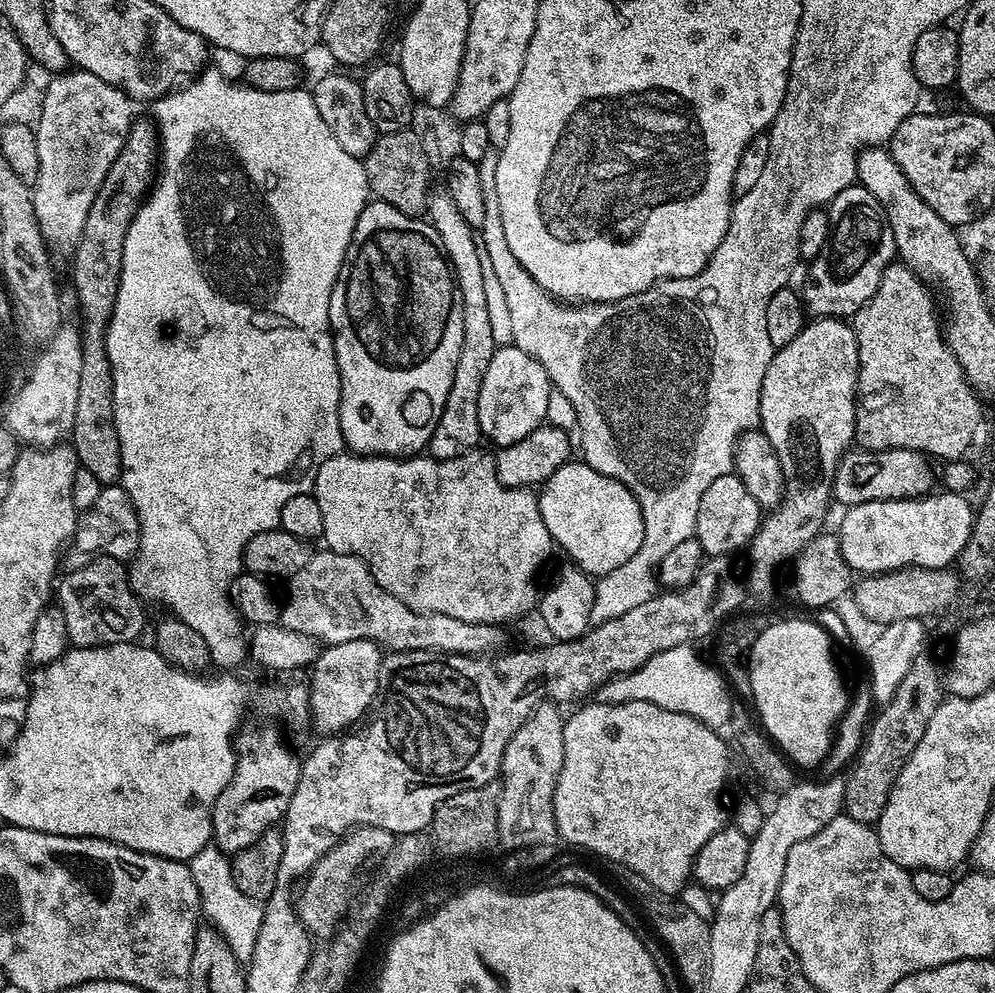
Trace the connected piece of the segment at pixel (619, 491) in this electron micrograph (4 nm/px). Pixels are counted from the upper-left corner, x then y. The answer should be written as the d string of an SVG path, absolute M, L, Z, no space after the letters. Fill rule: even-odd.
M583 462L564 464L538 488L542 522L567 559L593 578L610 574L638 553L644 519L634 494L626 485L598 474Z

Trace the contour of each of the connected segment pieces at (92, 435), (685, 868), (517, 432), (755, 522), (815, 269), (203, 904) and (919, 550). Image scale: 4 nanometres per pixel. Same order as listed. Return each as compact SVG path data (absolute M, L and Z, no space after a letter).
M137 119L129 130L127 136L124 138L124 145L118 154L118 158L110 166L110 170L106 174L106 178L102 182L102 186L98 190L98 194L94 198L94 206L90 206L90 214L86 214L86 226L82 230L82 238L78 242L75 252L70 257L72 263L72 286L76 290L76 296L80 299L80 316L84 319L82 323L82 335L80 337L80 345L82 346L82 374L78 378L78 406L74 409L74 426L72 427L72 435L70 437L70 446L76 451L76 459L79 467L90 470L90 474L94 474L94 478L98 478L101 486L115 484L120 479L120 471L122 470L122 446L118 442L118 430L114 422L114 382L112 381L112 367L110 366L110 358L106 354L106 346L104 345L104 335L107 334L108 323L111 320L111 314L114 310L114 302L116 301L116 294L118 286L120 285L120 271L122 270L122 250L126 242L126 230L130 226L130 222L134 218L134 214L140 208L142 201L145 199L146 193L154 182L154 173L158 168L158 133L156 125L151 119L140 120Z
M595 702L580 708L571 717L564 721L564 761L556 788L552 792L552 813L556 823L559 837L565 845L577 844L596 856L605 856L632 872L637 872L644 880L653 884L655 891L660 894L676 894L692 876L692 865L696 862L696 856L725 827L724 804L720 801L720 791L728 780L728 748L719 731L708 728L700 720L687 716L674 710L666 710L662 706L654 706L650 702L622 702L621 704L605 704Z
M513 344L497 347L494 357L490 360L489 369L486 370L485 381L482 382L482 391L478 398L478 420L483 437L487 441L492 440L500 448L521 441L545 421L551 389L549 376L546 374L546 370L542 369L540 362L530 358L525 351Z
M729 474L722 478L714 478L710 486L706 486L706 494L702 494L702 502L698 504L698 522L694 539L699 542L708 558L728 558L731 552L747 549L754 534L760 528L762 509L754 502L754 494L746 490L740 477Z
M861 186L839 192L826 211L831 224L828 241L811 261L802 303L816 318L851 318L878 290L882 274L893 263L897 255L894 235L875 196Z
M210 842L202 850L198 850L198 854L194 854L192 859L187 861L187 865L194 878L194 886L198 886L200 907L207 923L217 928L237 959L241 962L250 961L255 943L258 942L258 930L262 926L264 909L257 901L246 898L242 890L238 890L237 884L234 883L229 853Z
M940 490L914 500L883 500L851 505L840 520L842 558L856 574L899 568L948 568L959 561L972 533L974 508L959 492Z

